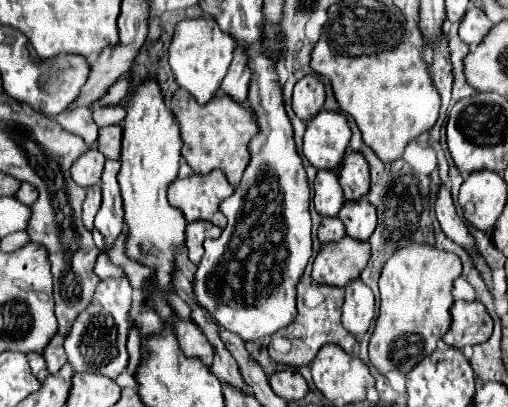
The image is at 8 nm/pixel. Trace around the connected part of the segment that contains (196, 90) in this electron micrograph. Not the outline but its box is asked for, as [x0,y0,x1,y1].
[169,18,235,104]

